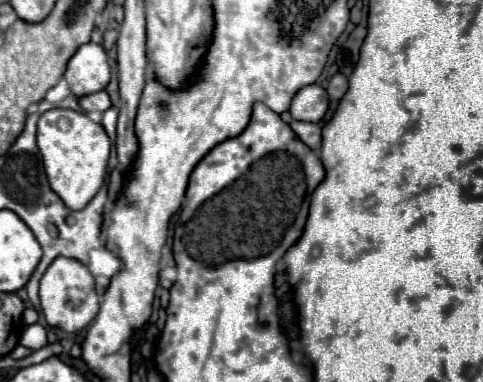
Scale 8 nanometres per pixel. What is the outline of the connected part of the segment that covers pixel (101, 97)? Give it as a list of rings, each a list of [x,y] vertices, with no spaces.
[[[98,91],[98,93],[86,95],[86,97],[78,99],[78,103],[80,103],[80,107],[82,107],[84,111],[88,111],[88,113],[94,113],[94,111],[104,113],[106,109],[110,109],[110,107],[112,107],[110,97],[108,97],[108,93],[106,93],[106,91]]]

